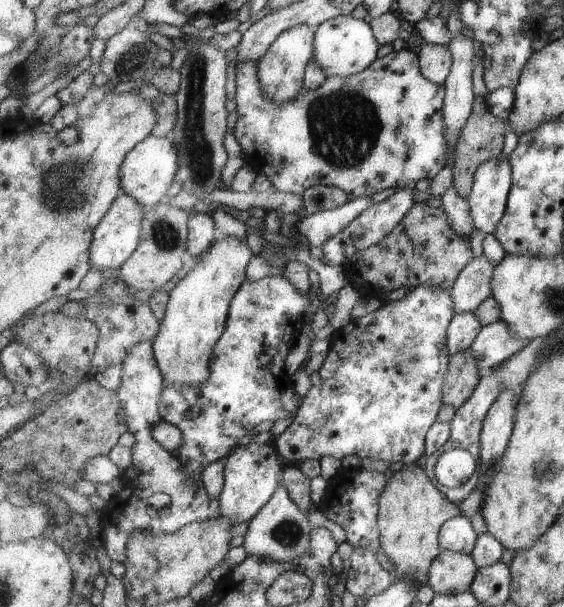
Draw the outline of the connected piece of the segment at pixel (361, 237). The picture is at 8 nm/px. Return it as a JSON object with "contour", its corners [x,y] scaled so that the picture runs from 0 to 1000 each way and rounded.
{"contour":[[[716,310],[684,329],[661,336],[651,348],[644,349],[642,354],[629,361],[619,374],[613,374],[608,382],[599,384],[573,404],[571,412],[574,414],[578,435],[608,437],[631,414],[656,409],[660,404],[676,399],[684,387],[690,387],[690,384],[700,377],[700,372],[738,336],[736,328],[732,328],[732,320],[732,311]]]}

